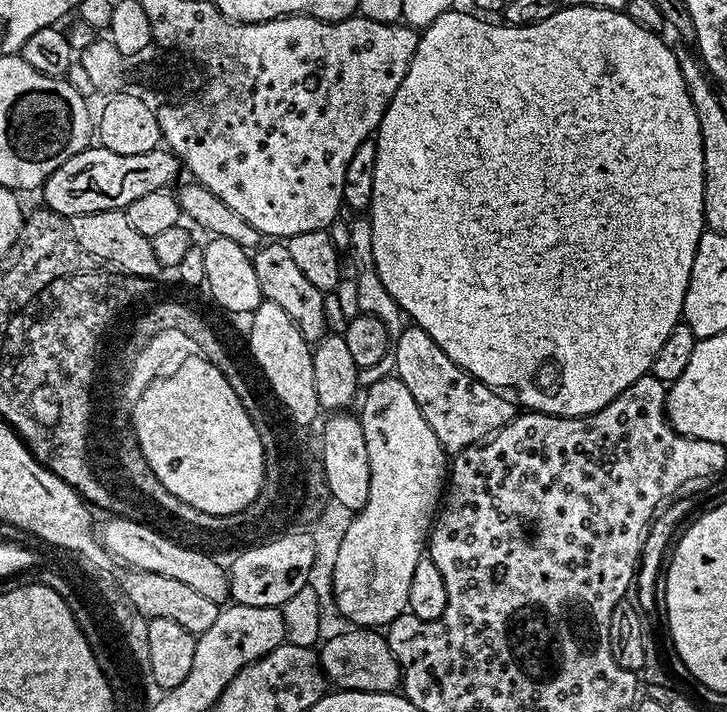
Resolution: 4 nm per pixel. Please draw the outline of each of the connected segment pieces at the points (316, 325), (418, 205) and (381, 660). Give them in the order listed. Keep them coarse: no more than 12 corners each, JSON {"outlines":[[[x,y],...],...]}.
{"outlines":[[[287,243],[251,253],[261,297],[315,346],[329,331],[325,293]],[[627,11],[443,12],[373,260],[464,372],[589,416],[704,227]],[[352,626],[319,645],[327,683],[396,692],[400,663],[387,639]]]}

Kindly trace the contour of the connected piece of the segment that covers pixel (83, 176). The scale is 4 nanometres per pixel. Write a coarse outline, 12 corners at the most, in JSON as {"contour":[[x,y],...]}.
{"contour":[[89,146],[46,178],[42,204],[65,218],[175,185],[164,146]]}

